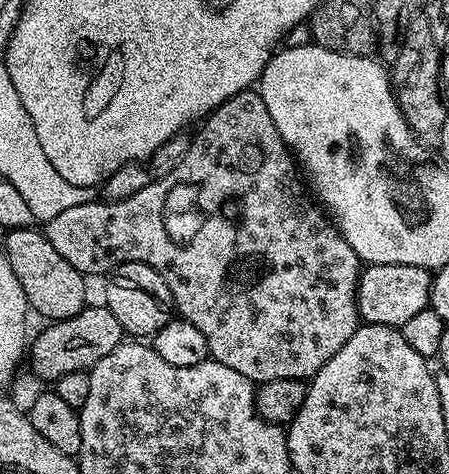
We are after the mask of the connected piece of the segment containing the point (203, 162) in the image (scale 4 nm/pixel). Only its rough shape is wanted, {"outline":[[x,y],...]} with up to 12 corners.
{"outline":[[263,96],[167,176],[44,223],[86,276],[155,268],[209,358],[314,378],[363,263]]}

